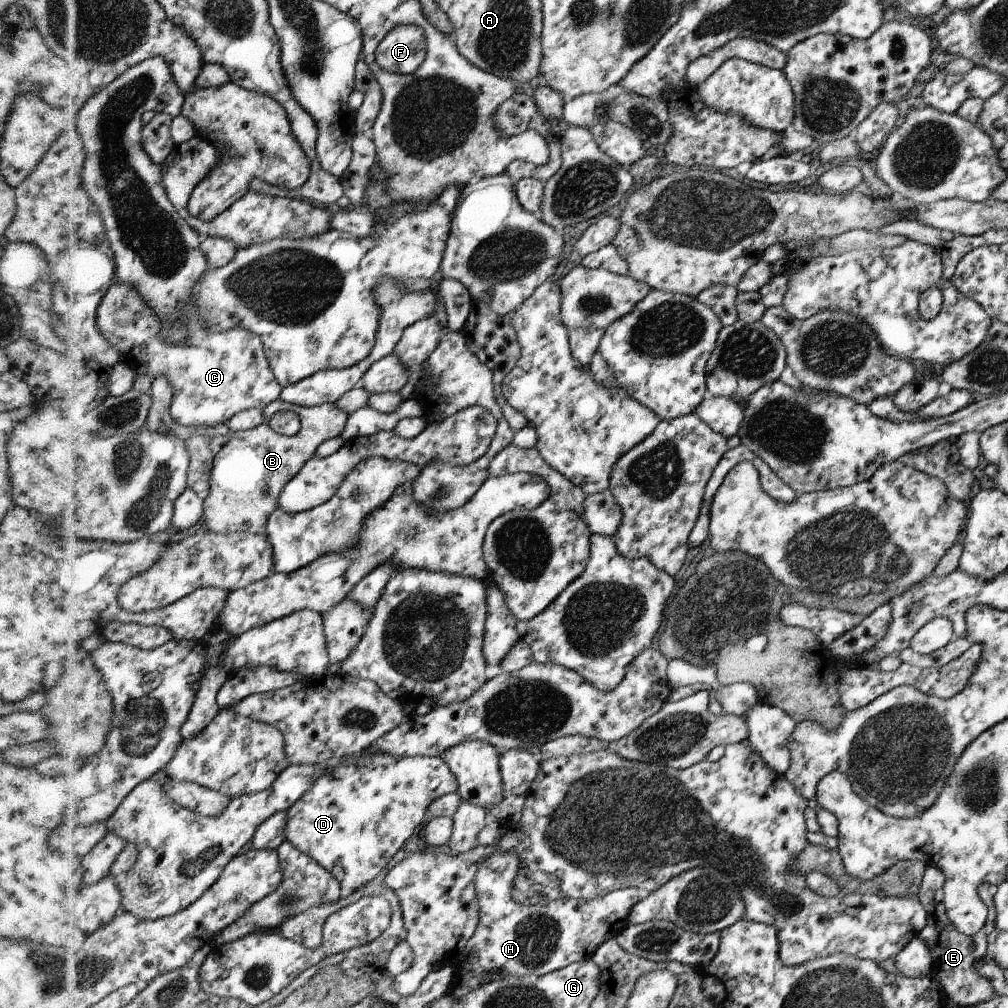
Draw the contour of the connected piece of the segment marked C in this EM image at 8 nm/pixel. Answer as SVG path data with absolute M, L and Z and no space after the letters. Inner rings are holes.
M115 282L101 301L96 317L99 330L109 344L117 349L121 363L132 367L137 374L153 376L154 380L157 377L169 379L174 388L170 411L178 423L186 427L210 429L229 422L241 410L266 407L280 398L284 386L281 386L273 372L265 352L264 340L258 334L241 327L211 331L206 319L200 314L195 295L196 290L190 295L188 306L181 312L182 318L175 323L178 329L186 332L186 338L181 343L171 343L160 334L160 321L149 305L129 285L119 285Z

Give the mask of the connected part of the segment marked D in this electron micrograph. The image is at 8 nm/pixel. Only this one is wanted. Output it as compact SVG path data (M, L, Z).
M365 750L358 761L345 759L339 764L338 759L333 759L329 764L332 767L328 768L328 772L317 777L312 789L286 811L286 840L311 855L315 862L337 878L341 896L347 896L382 872L381 868L393 858L393 854L421 822L421 812L425 812L431 800L456 792L456 778L440 757L394 757L379 751L367 753Z

